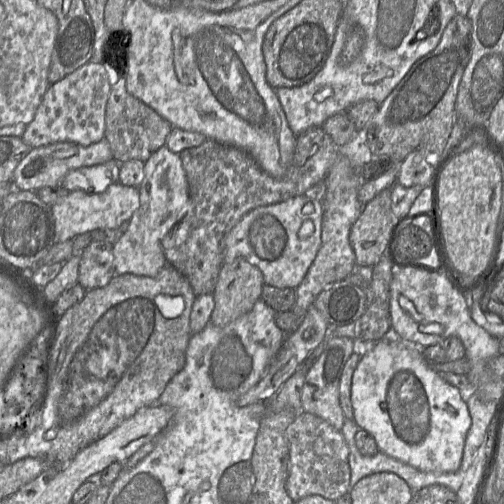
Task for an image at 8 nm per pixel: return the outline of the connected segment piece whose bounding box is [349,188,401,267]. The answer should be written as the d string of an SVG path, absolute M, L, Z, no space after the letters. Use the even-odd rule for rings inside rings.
M391 188L383 190L372 201L364 205L359 218L351 227L349 236L356 266L374 267L383 255L389 253L392 234L400 220L391 209Z

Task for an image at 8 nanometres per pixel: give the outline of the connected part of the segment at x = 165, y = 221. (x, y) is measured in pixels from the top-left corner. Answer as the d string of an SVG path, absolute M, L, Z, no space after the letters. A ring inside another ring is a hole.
M166 146L160 147L145 161L144 172L144 179L138 186L140 205L130 218L127 229L113 243L113 266L117 275L153 277L164 268L167 260L161 242L179 222L189 202L189 184L179 154L170 151Z

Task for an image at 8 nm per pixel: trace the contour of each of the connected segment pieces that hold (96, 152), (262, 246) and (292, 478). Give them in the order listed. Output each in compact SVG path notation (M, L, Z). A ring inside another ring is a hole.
M105 139L88 146L68 142L52 143L32 148L16 167L11 183L15 189L33 192L43 187L59 187L69 171L102 164L111 160L114 160L113 155L109 143Z
M302 194L288 200L255 208L245 214L226 234L223 240L223 262L232 262L236 258L245 258L259 268L264 282L277 288L296 289L306 276L321 246L323 204Z
M300 411L287 427L286 435L289 441L286 490L294 502L311 495L336 501L350 492L349 447L340 430L319 416Z

